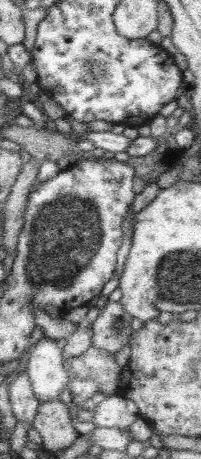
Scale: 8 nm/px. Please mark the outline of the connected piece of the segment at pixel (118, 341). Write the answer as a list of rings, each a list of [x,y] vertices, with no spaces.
[[[104,301],[101,314],[90,324],[92,344],[115,355],[115,352],[129,344],[133,332],[130,326],[132,319],[133,317],[126,312],[120,301]]]

